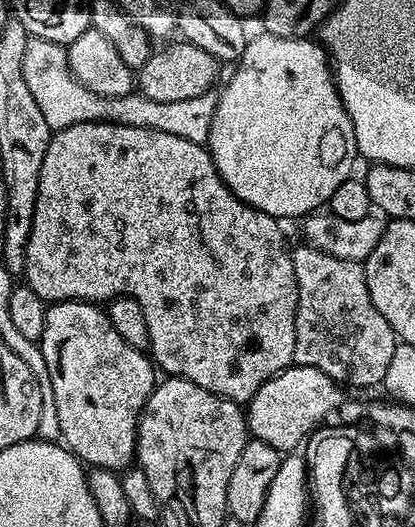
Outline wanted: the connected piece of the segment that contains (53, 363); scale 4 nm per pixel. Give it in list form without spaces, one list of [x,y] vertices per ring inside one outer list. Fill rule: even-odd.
[[[57,302],[46,307],[41,347],[57,406],[62,441],[88,467],[122,472],[137,458],[139,412],[157,385],[156,367],[146,353],[121,340],[117,328],[94,302]]]

